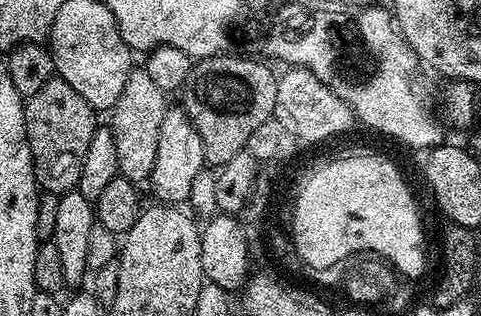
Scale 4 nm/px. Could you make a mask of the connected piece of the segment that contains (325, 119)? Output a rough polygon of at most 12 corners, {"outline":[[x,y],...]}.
{"outline":[[278,74],[273,118],[321,143],[355,123],[330,84]]}

